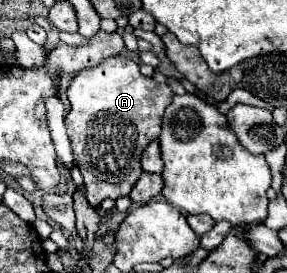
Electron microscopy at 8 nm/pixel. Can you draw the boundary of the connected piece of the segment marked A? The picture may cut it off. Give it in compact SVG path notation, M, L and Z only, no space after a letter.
M127 56L107 58L107 62L81 70L71 80L67 88L71 108L65 116L65 126L93 208L105 198L117 200L131 192L143 172L141 154L151 140L159 138L163 114L173 96L175 92L167 84L145 78L139 72L139 64Z

